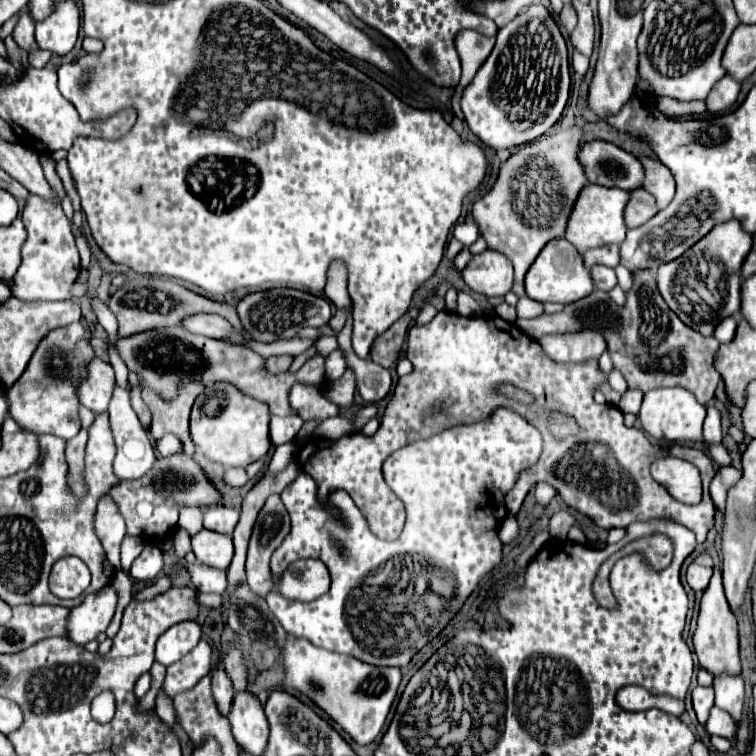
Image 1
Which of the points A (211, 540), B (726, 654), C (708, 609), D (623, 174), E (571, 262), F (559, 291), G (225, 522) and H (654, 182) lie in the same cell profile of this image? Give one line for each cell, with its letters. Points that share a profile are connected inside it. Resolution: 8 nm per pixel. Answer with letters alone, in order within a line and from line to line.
A
B C
D
E F
G
H

